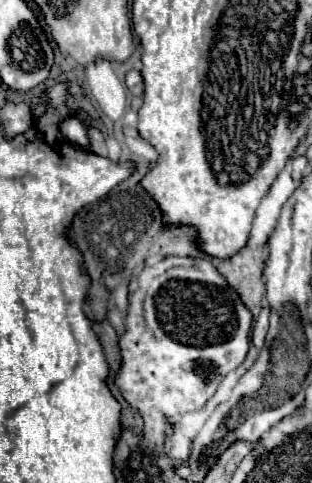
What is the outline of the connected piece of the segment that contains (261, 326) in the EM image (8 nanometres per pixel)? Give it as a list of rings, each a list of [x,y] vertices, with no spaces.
[[[263,305],[257,321],[255,321],[255,327],[253,327],[253,333],[251,333],[251,341],[255,343],[257,349],[263,347],[263,341],[265,341],[265,335],[267,335],[267,329],[269,329],[269,305]]]

